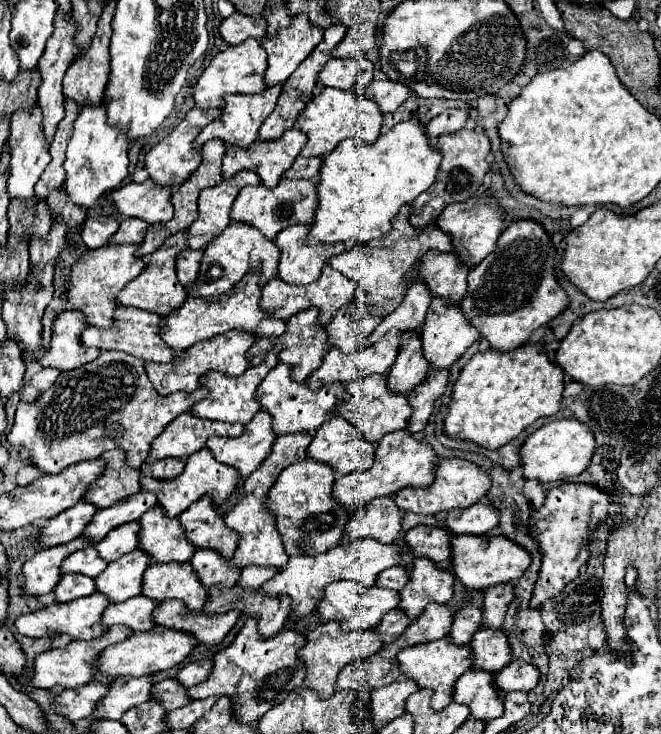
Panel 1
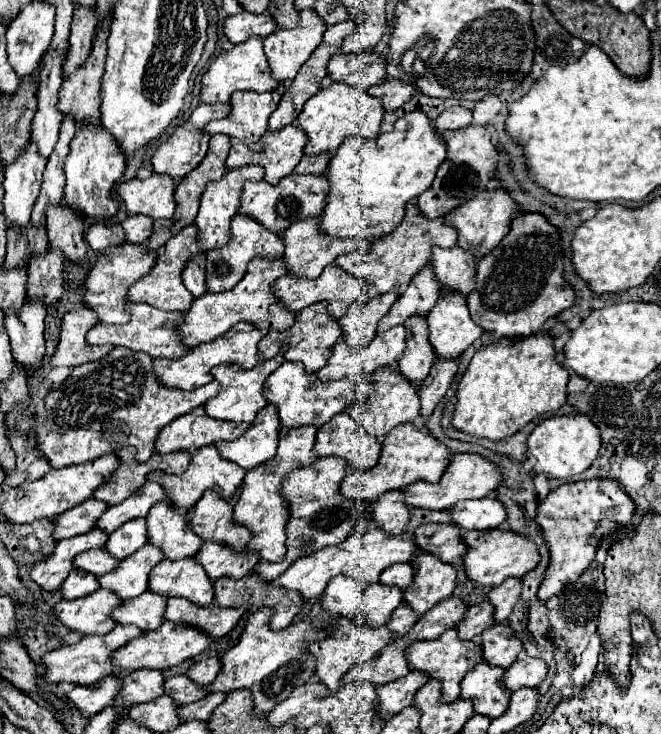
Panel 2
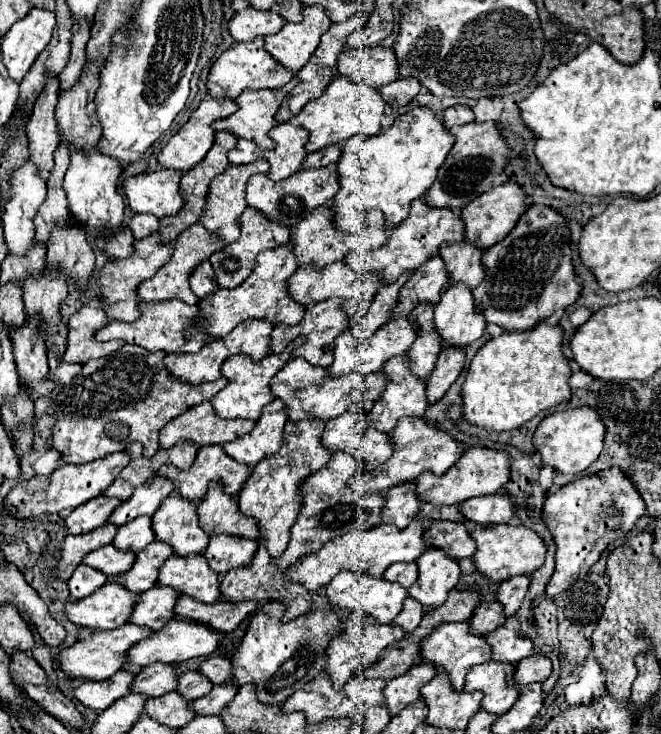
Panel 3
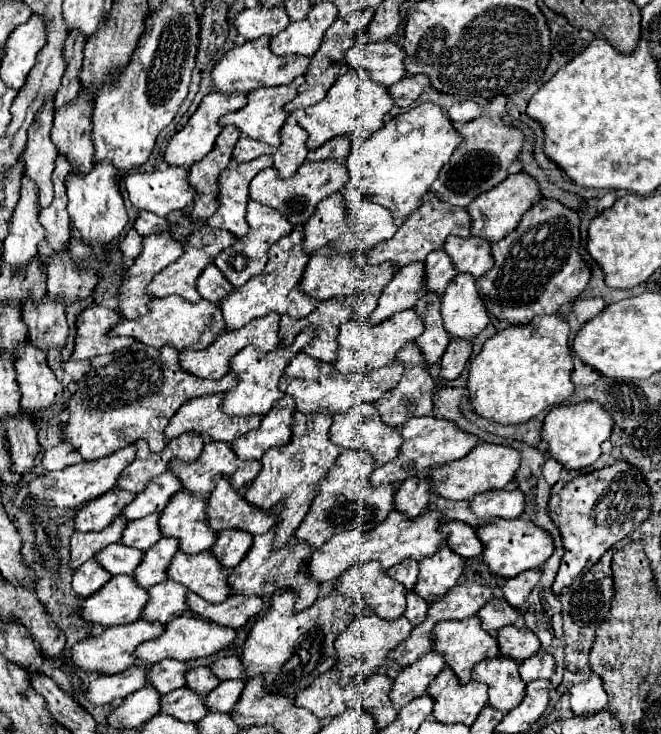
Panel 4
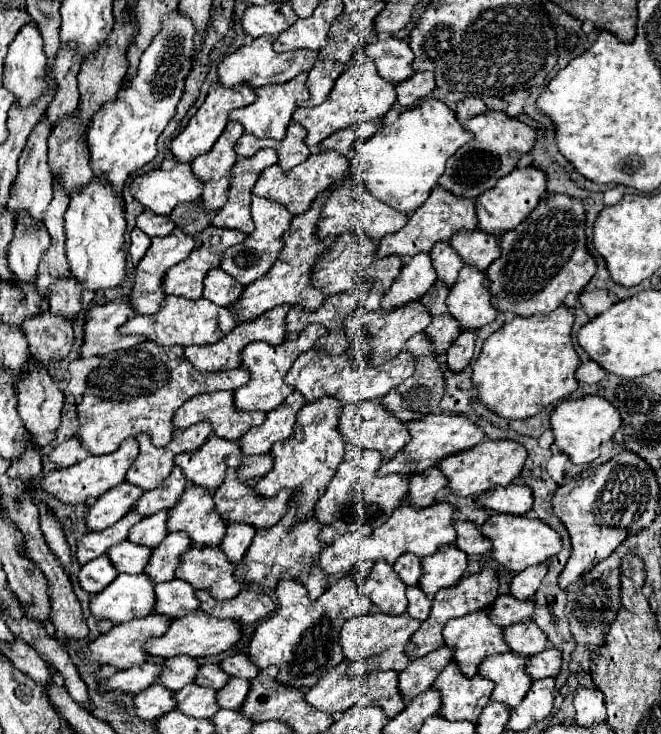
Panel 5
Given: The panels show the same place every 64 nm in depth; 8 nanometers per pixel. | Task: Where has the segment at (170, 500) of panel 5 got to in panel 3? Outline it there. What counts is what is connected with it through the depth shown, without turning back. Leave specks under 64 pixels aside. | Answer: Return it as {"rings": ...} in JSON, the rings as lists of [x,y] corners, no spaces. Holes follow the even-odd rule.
{"rings":[[[154,476],[146,484],[136,488],[132,498],[122,502],[112,512],[108,522],[114,522],[114,524],[122,526],[122,524],[126,524],[126,522],[130,522],[130,520],[134,520],[134,518],[138,518],[142,514],[152,516],[152,512],[156,512],[156,508],[160,508],[162,500],[166,496],[170,496],[174,490],[176,490],[174,484],[166,476]]]}

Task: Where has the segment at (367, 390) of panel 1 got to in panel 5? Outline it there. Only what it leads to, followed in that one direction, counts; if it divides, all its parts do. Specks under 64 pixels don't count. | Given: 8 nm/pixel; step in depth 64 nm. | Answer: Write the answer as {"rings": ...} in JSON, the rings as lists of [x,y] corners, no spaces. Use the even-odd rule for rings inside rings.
{"rings":[[[416,334],[412,336],[404,350],[412,352],[416,356],[416,370],[410,378],[406,378],[402,384],[398,384],[396,388],[392,388],[384,398],[382,398],[382,404],[396,414],[396,418],[400,418],[402,422],[410,422],[410,420],[418,420],[426,414],[434,414],[438,412],[440,408],[440,400],[444,398],[444,392],[446,392],[446,378],[444,378],[444,372],[440,368],[440,356],[436,356],[432,352],[432,344],[428,344],[428,336],[422,334]]]}

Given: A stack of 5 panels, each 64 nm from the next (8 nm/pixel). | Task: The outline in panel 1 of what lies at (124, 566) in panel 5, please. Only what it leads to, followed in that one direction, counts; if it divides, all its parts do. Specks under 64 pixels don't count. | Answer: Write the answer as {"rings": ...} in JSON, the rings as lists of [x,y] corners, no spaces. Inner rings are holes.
{"rings":[[[84,548],[78,552],[72,552],[64,562],[62,562],[62,572],[78,572],[78,574],[86,574],[90,578],[96,578],[100,572],[104,572],[104,568],[108,566],[108,562],[104,562],[96,548]]]}

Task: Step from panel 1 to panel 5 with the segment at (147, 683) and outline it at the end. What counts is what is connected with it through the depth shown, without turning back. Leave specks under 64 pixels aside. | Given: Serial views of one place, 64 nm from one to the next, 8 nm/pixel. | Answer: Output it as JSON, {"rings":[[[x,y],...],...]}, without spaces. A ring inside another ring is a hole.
{"rings":[[[192,656],[168,658],[168,660],[162,662],[162,666],[164,666],[164,670],[162,670],[158,682],[164,684],[172,692],[192,684],[194,678],[196,678],[196,672],[200,668],[198,660],[192,660]]]}

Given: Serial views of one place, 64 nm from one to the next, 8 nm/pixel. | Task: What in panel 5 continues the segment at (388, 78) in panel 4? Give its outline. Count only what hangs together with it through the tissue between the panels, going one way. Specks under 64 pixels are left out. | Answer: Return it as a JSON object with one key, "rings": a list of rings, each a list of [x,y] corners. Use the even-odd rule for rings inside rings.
{"rings":[[[388,38],[386,42],[376,42],[376,44],[364,44],[356,58],[362,62],[366,58],[374,58],[380,76],[386,80],[400,84],[408,80],[414,70],[412,70],[412,50],[408,48],[408,42],[400,38]]]}

